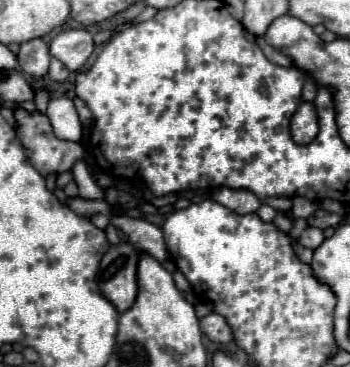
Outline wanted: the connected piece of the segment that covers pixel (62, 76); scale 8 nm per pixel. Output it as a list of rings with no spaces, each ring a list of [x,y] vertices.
[[[51,60],[51,66],[49,66],[49,76],[53,78],[53,80],[57,80],[57,82],[63,82],[63,80],[67,80],[67,76],[69,76],[69,70],[59,62],[59,60]]]

